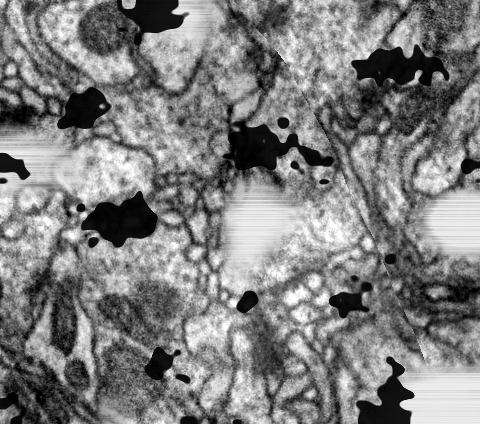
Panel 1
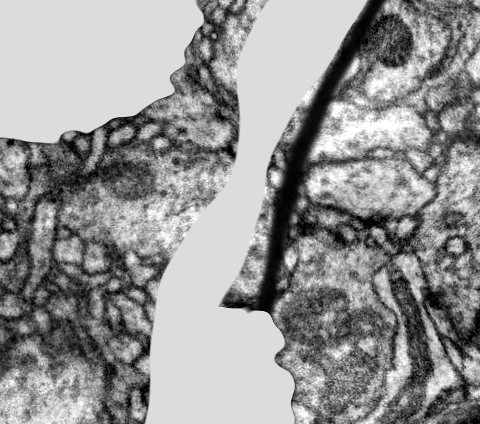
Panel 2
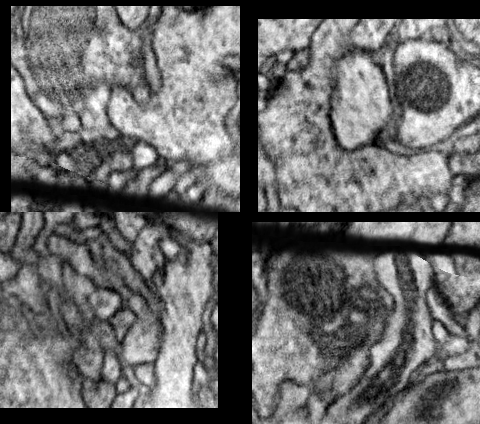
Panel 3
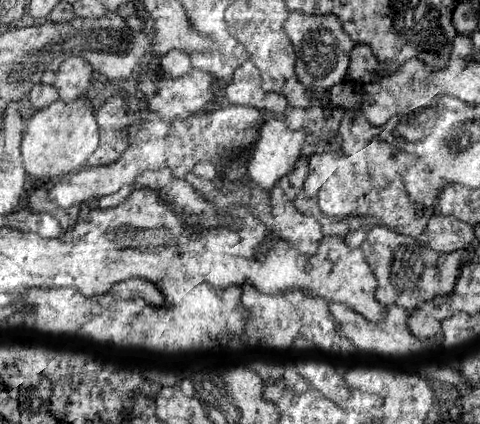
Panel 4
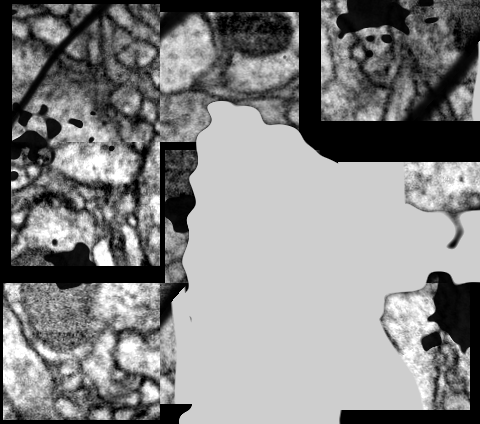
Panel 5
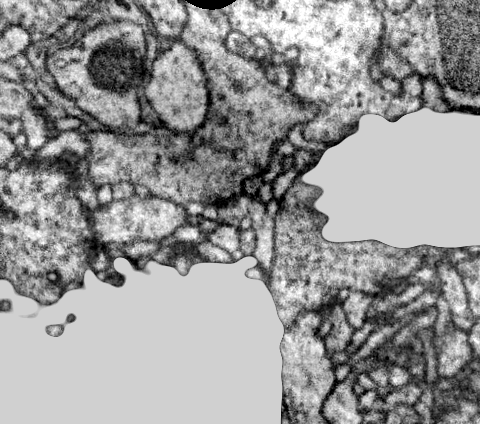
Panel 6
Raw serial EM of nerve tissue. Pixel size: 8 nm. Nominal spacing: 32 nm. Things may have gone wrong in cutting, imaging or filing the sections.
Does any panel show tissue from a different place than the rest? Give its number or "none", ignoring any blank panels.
4

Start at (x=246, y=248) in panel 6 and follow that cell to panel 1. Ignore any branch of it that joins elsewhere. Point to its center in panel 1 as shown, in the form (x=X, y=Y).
(x=214, y=197)

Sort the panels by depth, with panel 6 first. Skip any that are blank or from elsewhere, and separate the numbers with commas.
6, 5, 3, 2, 1

